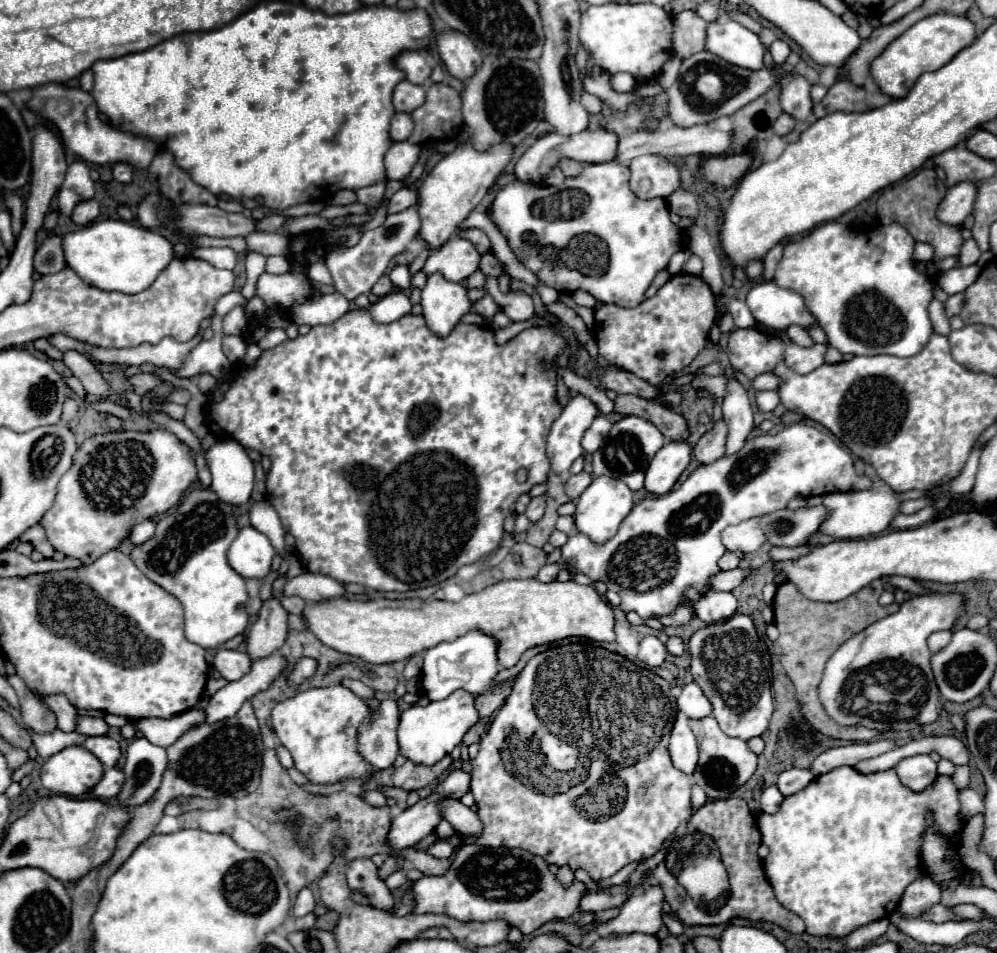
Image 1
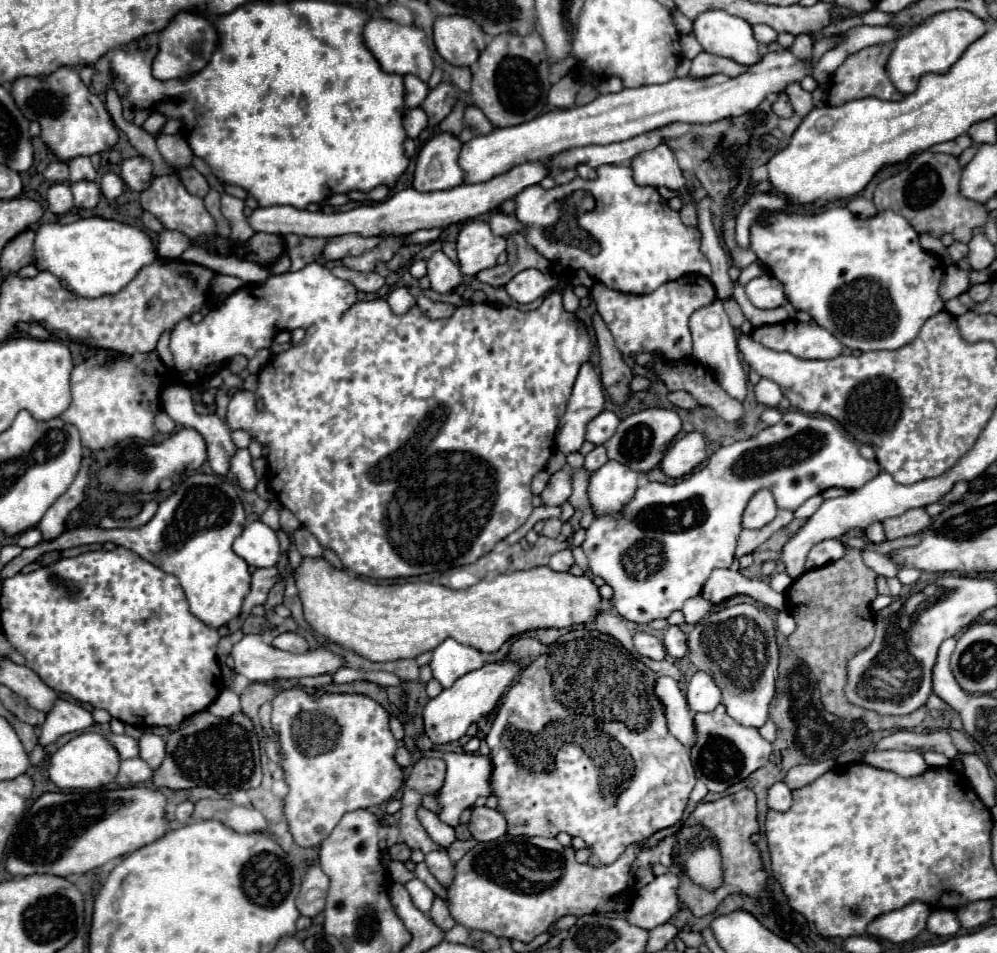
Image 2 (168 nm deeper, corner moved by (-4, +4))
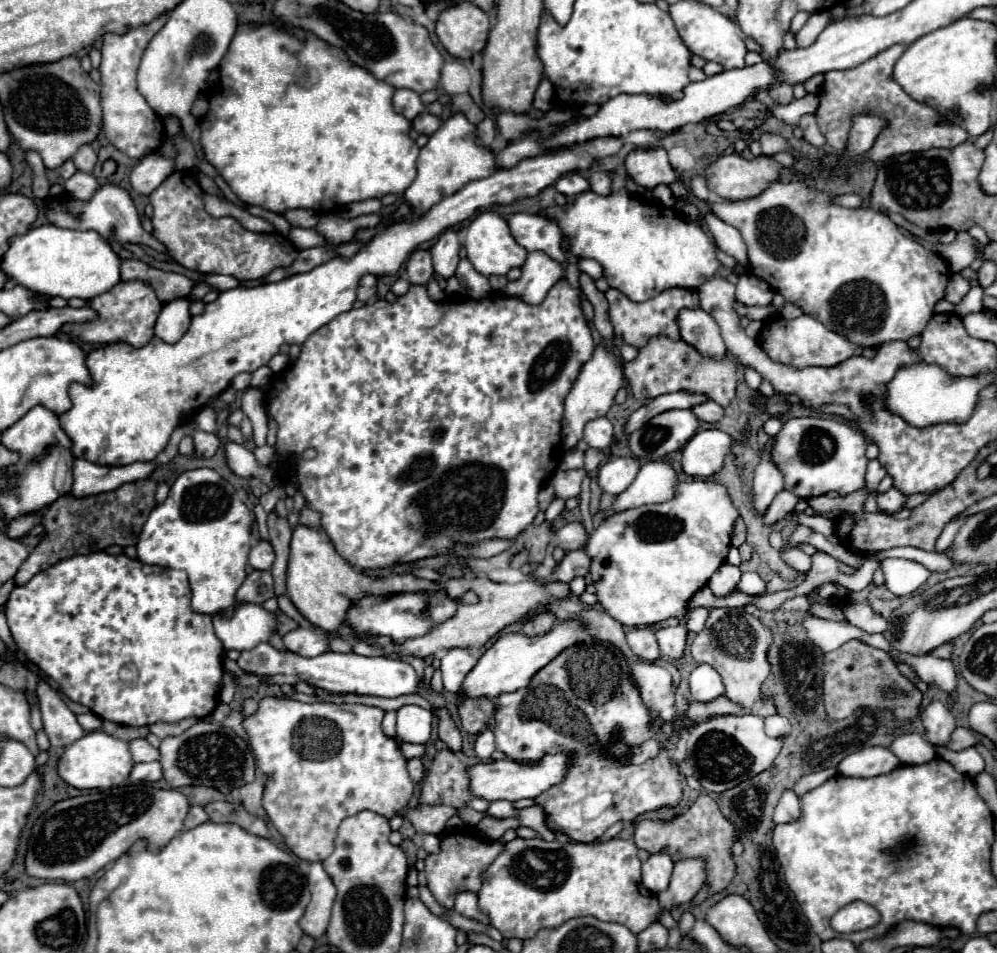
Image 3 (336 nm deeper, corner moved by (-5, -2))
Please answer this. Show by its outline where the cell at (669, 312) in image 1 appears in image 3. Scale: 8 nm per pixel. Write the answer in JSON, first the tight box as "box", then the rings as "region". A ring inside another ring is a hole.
{"box":[605,289,699,347],"region":[[[609,289],[605,293],[607,301],[609,301],[609,317],[611,317],[611,323],[615,327],[615,335],[623,337],[625,343],[631,343],[633,347],[643,347],[647,343],[649,337],[653,335],[667,335],[671,339],[679,339],[679,329],[677,329],[677,313],[683,309],[683,307],[699,307],[697,303],[697,295],[695,291],[691,289],[667,289],[663,291],[661,295],[649,299],[649,301],[643,301],[643,303],[633,303],[629,301],[621,291],[617,289]]]}

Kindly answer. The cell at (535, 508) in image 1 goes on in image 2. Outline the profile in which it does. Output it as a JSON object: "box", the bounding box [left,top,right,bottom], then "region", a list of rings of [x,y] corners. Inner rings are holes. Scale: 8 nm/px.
{"box":[540,469,572,505],"region":[[[562,469],[552,475],[550,483],[540,493],[540,499],[542,499],[542,505],[562,505],[570,497],[570,493],[572,493],[570,473],[566,469]]]}

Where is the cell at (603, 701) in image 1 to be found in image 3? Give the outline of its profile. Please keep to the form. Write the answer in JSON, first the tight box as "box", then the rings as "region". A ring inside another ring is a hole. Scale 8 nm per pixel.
{"box":[495,643,681,843],"region":[[[579,643],[565,649],[551,663],[539,669],[527,687],[513,693],[501,693],[495,699],[495,707],[497,707],[495,709],[495,721],[497,721],[495,743],[497,743],[497,749],[503,751],[509,759],[537,761],[547,753],[557,753],[557,751],[573,753],[573,763],[567,771],[567,779],[535,799],[537,805],[541,805],[549,815],[547,827],[551,831],[561,831],[579,843],[591,843],[597,837],[601,837],[617,821],[633,821],[637,815],[645,811],[671,807],[679,803],[681,799],[679,769],[675,761],[671,761],[669,751],[661,751],[655,759],[649,759],[643,765],[619,763],[611,757],[599,755],[601,747],[613,741],[619,735],[619,731],[621,731],[621,739],[627,745],[639,745],[651,737],[663,739],[651,729],[649,709],[643,705],[641,695],[631,681],[627,661],[623,659],[621,651],[613,649],[609,643],[603,643],[603,645]],[[565,795],[571,797],[571,801],[579,801],[581,807],[565,807]]]}

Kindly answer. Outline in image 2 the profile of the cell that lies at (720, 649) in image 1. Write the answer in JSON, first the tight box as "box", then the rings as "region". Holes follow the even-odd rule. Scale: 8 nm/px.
{"box":[688,603,778,729],"region":[[[740,603],[704,617],[688,635],[688,657],[696,669],[714,677],[722,691],[722,705],[736,723],[756,729],[766,723],[770,701],[776,695],[778,645],[764,609]]]}

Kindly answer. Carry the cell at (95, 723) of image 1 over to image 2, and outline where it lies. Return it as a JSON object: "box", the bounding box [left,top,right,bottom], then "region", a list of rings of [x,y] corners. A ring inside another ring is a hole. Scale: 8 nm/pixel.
{"box":[38,699,94,747],"region":[[[60,699],[54,709],[46,715],[46,723],[42,725],[42,735],[38,737],[38,743],[42,747],[54,743],[64,733],[84,731],[94,725],[94,717],[84,707]]]}

